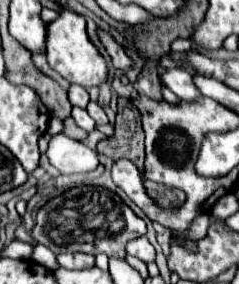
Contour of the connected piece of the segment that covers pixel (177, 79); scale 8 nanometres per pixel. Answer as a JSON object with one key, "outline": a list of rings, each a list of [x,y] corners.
{"outline":[[[173,67],[173,69],[167,69],[165,75],[163,75],[163,83],[167,83],[167,87],[183,101],[195,101],[195,99],[201,99],[203,95],[199,95],[199,89],[195,87],[195,83],[191,83],[193,75],[181,67]]]}

